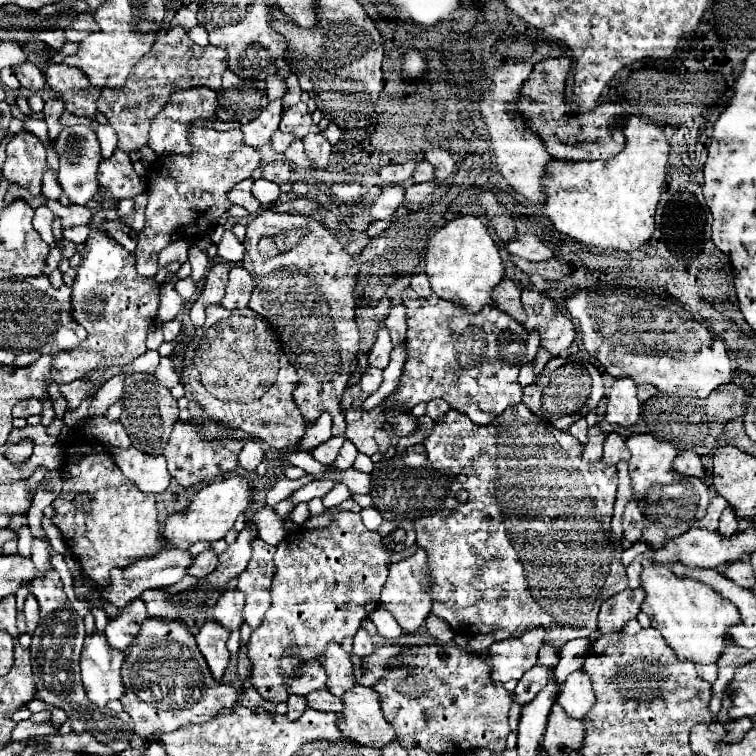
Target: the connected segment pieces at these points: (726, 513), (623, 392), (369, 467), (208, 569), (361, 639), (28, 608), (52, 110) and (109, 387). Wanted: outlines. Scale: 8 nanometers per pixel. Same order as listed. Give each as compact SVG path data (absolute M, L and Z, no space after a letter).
M727 506L721 514L721 520L719 520L719 532L723 536L729 536L729 532L735 532L739 528L739 518L735 516L735 510L731 506Z
M629 378L615 380L609 392L609 404L605 418L611 424L619 426L633 426L639 418L639 398L637 398L637 384Z
M358 453L352 467L369 474L374 468L374 463L369 456L363 453Z
M205 550L195 558L193 566L189 568L189 574L195 578L203 578L209 576L215 568L217 568L217 554L213 550Z
M361 628L357 632L357 636L353 638L353 654L363 660L363 658L369 658L373 654L373 642L371 642L371 636Z
M33 594L27 596L23 612L25 612L25 622L27 622L27 634L33 634L39 624L39 608L37 608L37 600Z
M55 98L55 100L49 100L45 102L45 122L47 122L47 128L49 128L49 138L51 140L57 140L59 132L61 132L61 114L65 110L65 102L61 98Z
M115 374L111 380L107 380L95 394L95 398L91 400L91 406L89 406L89 418L99 418L105 414L105 410L119 402L121 398L121 392L123 392L123 374Z

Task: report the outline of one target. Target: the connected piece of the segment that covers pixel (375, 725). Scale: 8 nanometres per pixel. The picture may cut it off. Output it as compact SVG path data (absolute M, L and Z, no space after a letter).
M355 684L349 696L343 696L345 712L341 718L341 732L359 744L385 748L397 740L391 724L381 710L379 694L373 688Z

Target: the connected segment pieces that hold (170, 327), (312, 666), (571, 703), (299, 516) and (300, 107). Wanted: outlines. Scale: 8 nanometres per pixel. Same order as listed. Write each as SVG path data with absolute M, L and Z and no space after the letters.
M169 320L169 322L165 322L165 324L163 324L163 334L165 334L165 342L173 342L173 340L177 338L179 330L181 330L181 324L179 324L177 320Z
M313 660L313 662L305 662L301 666L301 670L289 682L289 690L291 690L291 694L307 696L309 692L315 692L315 690L325 688L325 682L327 682L325 668L319 662Z
M577 670L577 672L569 674L565 680L565 688L561 690L557 702L563 706L563 710L569 716L581 720L595 704L595 694L593 694L587 672Z
M297 504L295 508L293 508L293 512L291 512L291 522L293 524L303 524L307 518L309 518L309 510L307 510L307 504Z
M297 104L297 106L285 110L279 130L281 132L291 132L297 138L303 138L309 132L319 132L319 126L311 120L307 104Z

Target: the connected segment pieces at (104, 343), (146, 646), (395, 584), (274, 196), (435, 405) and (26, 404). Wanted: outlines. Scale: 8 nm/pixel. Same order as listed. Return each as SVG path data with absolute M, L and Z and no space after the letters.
M103 198L99 200L99 210L91 218L89 238L81 252L81 264L77 268L75 284L73 284L73 318L85 326L87 338L73 350L63 350L53 356L53 382L65 384L87 376L101 358L117 358L129 356L129 360L147 352L145 338L155 322L157 306L159 306L159 284L153 278L139 276L135 270L135 258L131 252L125 252L121 244L117 244L105 230L105 214L117 206L115 200Z
M147 618L125 656L123 678L127 694L121 704L141 738L173 732L187 722L209 722L221 710L233 710L239 704L241 690L213 678L195 636L181 622Z
M419 548L411 558L391 564L389 568L389 578L383 586L379 604L397 620L397 624L403 628L403 634L417 632L431 612L431 578L427 570L427 554L423 548Z
M261 178L261 180L257 180L253 184L253 196L257 196L257 200L261 202L263 208L273 206L279 200L279 194L281 194L279 186L269 182L269 180L265 180L265 178Z
M435 398L435 400L427 402L427 416L431 416L433 420L441 418L441 416L443 416L447 410L449 410L449 404L447 404L445 400L439 400L439 398Z
M23 400L13 408L13 416L15 418L29 418L33 414L41 414L43 406L39 400Z

